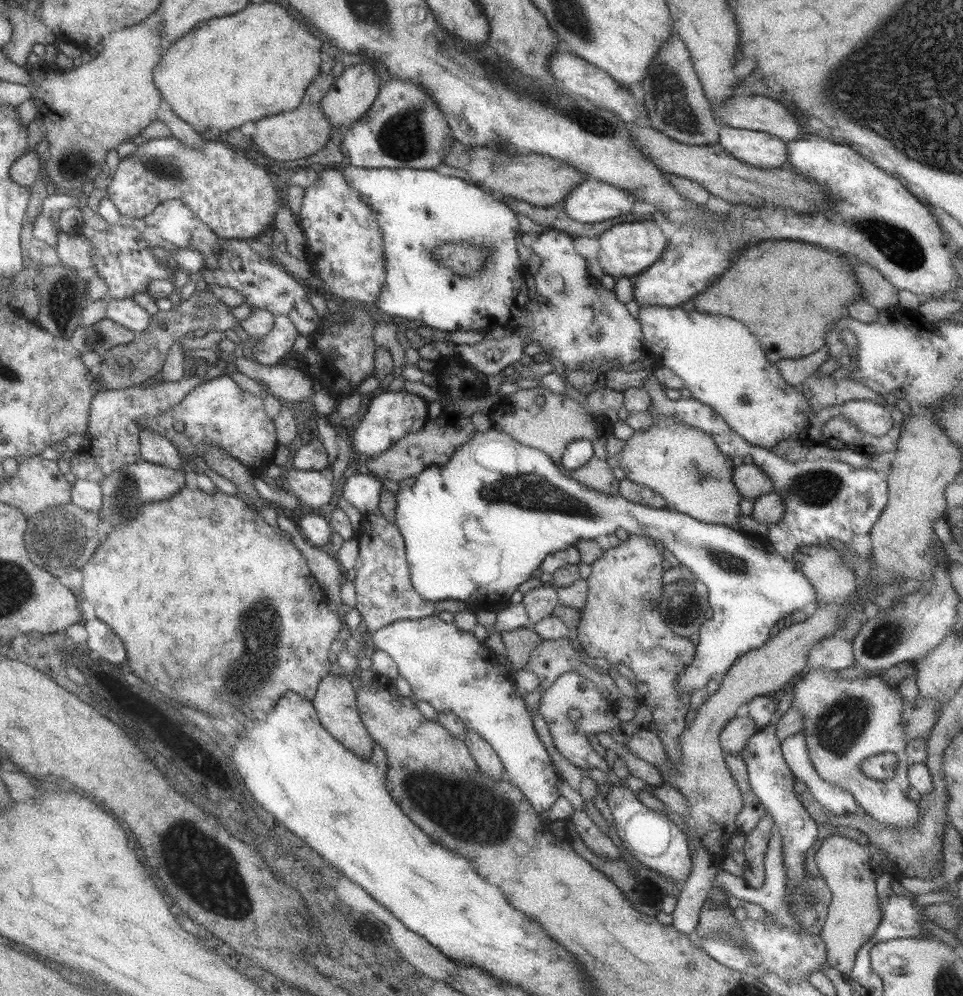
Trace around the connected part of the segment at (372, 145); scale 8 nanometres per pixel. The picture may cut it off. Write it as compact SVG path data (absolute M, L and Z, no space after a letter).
M390 78L384 83L367 112L350 126L350 130L343 130L339 150L344 158L344 164L361 168L437 168L443 162L443 156L451 148L453 136L451 129L441 115L437 103L433 101L427 91L411 83L407 79Z

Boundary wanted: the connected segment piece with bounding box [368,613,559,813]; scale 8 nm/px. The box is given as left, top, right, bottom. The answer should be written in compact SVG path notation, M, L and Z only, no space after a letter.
M435 613L419 620L396 620L368 635L371 649L382 650L393 659L399 676L408 682L417 700L428 702L436 712L452 712L462 720L467 729L478 732L500 758L505 778L519 788L523 798L529 801L535 812L549 810L559 796L555 787L559 776L535 732L531 714L525 709L511 672L497 662L495 652L487 644L479 642L471 631L461 630L452 622L440 620Z

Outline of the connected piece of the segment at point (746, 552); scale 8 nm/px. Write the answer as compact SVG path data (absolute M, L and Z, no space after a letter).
M488 429L487 432L475 432L471 436L471 440L468 440L466 444L458 447L455 453L448 459L445 465L429 466L422 470L417 476L415 481L410 488L405 490L398 490L395 494L395 514L393 524L401 533L402 539L404 540L404 549L406 552L406 560L410 570L410 580L412 587L415 592L429 600L431 602L439 602L439 600L460 600L461 602L469 602L475 598L475 604L479 602L507 602L510 595L517 590L517 586L522 582L525 582L531 572L538 568L541 561L548 555L558 550L565 550L567 547L574 545L579 540L589 540L597 538L597 536L605 536L606 534L613 534L617 529L624 530L628 535L635 534L635 536L647 536L655 542L661 542L664 545L665 550L669 550L671 554L678 560L680 564L683 564L685 568L688 568L707 588L707 602L711 608L711 619L705 620L701 623L700 630L698 631L699 639L695 646L695 654L693 654L692 664L685 668L685 671L681 672L675 680L677 685L677 693L685 693L685 691L691 692L699 690L705 687L707 681L711 678L720 679L724 676L728 669L736 662L736 660L744 655L747 651L753 650L754 648L760 647L770 639L769 629L777 624L777 620L785 618L788 614L792 614L793 611L803 608L810 602L816 602L815 590L813 586L809 584L809 580L803 576L803 572L795 566L793 560L785 560L783 556L779 554L773 554L773 552L767 552L761 543L755 541L755 537L752 535L746 535L742 532L732 530L724 525L719 524L706 524L694 520L686 514L672 511L667 508L651 508L643 506L625 500L621 495L607 495L607 493L600 493L595 491L592 487L587 487L579 483L579 481L567 477L565 470L557 466L555 461L551 461L551 458L529 446L519 444L516 440L513 440L511 436L505 434L503 431L497 431L494 429Z

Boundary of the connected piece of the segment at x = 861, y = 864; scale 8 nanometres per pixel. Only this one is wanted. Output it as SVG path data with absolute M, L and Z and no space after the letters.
M831 835L821 843L813 858L831 891L826 920L819 934L825 943L826 964L846 977L853 968L858 948L873 936L881 921L874 880L882 874L880 863L886 858L885 851L869 842L861 845L847 837Z

